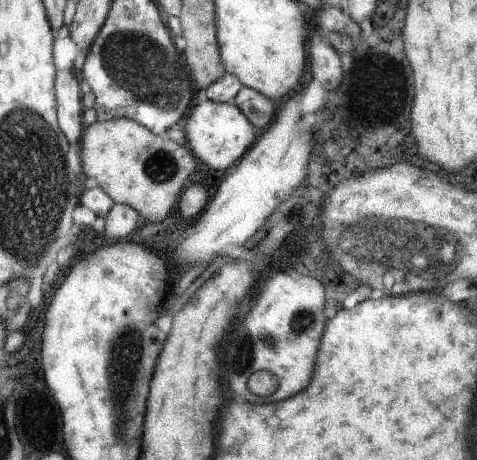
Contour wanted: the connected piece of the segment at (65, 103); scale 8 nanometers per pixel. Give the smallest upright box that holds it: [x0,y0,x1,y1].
[55,70,85,143]

